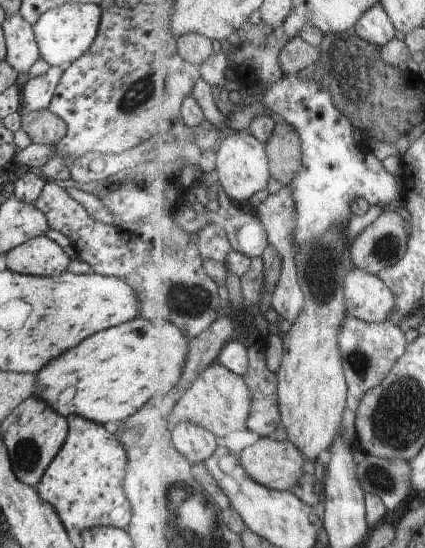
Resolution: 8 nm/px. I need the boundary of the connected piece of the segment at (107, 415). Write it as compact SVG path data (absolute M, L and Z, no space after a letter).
M134 318L132 322L108 328L86 338L72 350L48 362L35 374L36 390L33 394L66 418L74 414L98 424L124 420L134 414L142 404L146 404L152 396L166 396L182 382L192 352L192 341L193 339L173 322L150 322L144 318Z

